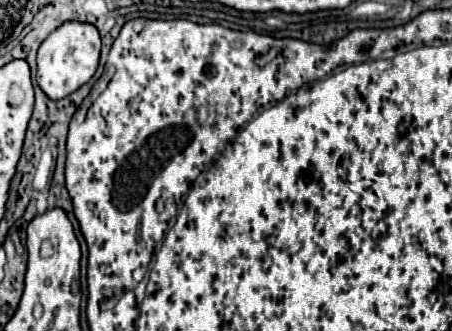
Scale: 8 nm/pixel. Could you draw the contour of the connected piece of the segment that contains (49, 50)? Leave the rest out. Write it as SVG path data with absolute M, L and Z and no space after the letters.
M66 21L54 29L38 49L38 85L50 99L62 99L90 81L100 61L100 35L92 23Z

